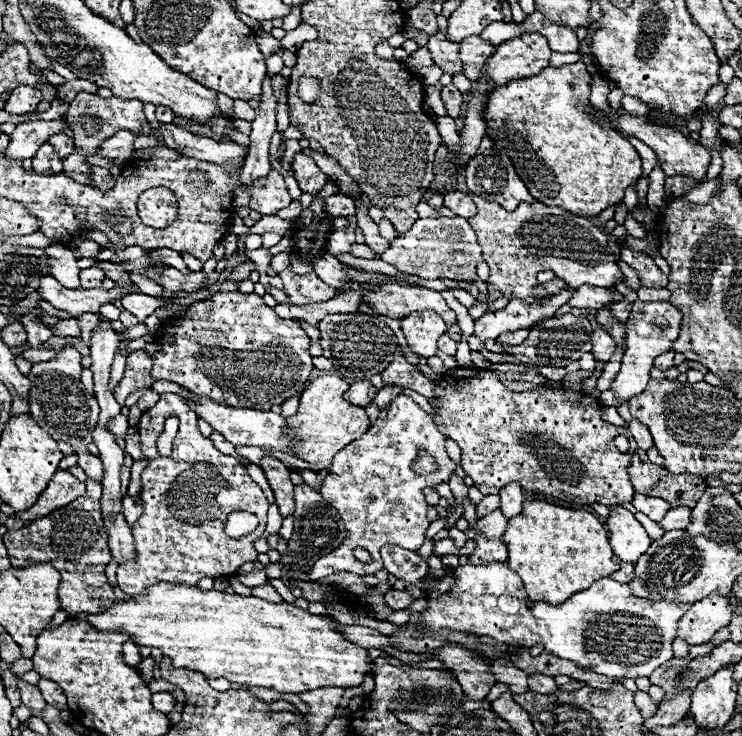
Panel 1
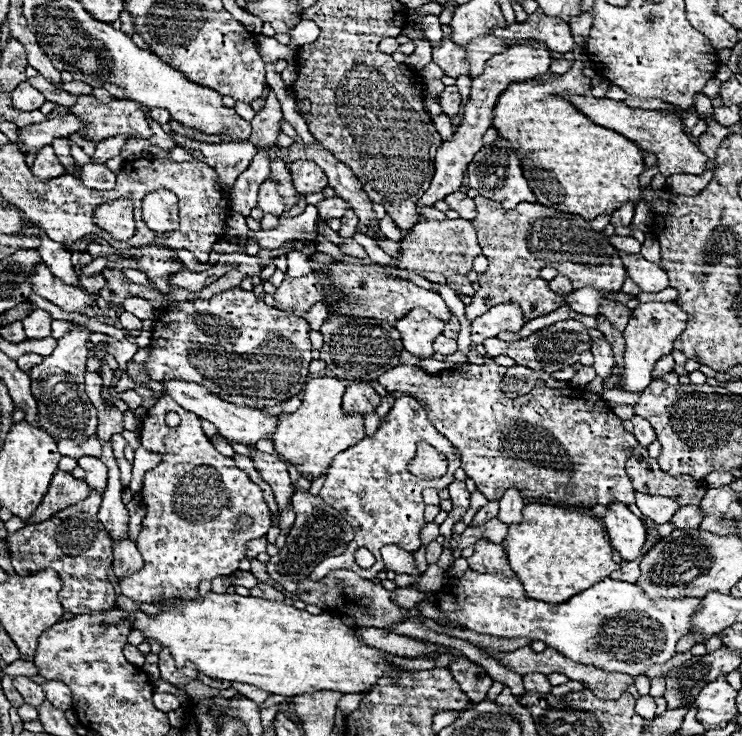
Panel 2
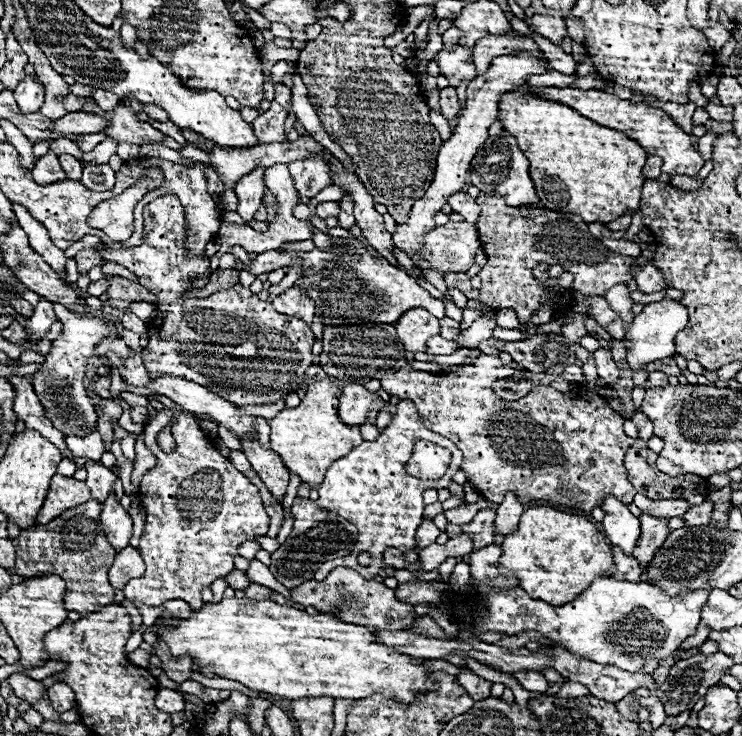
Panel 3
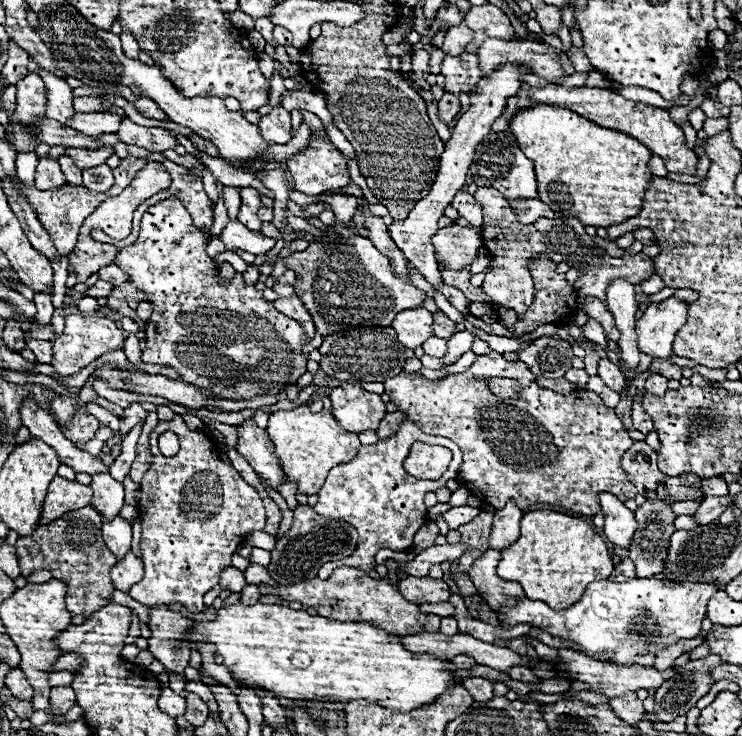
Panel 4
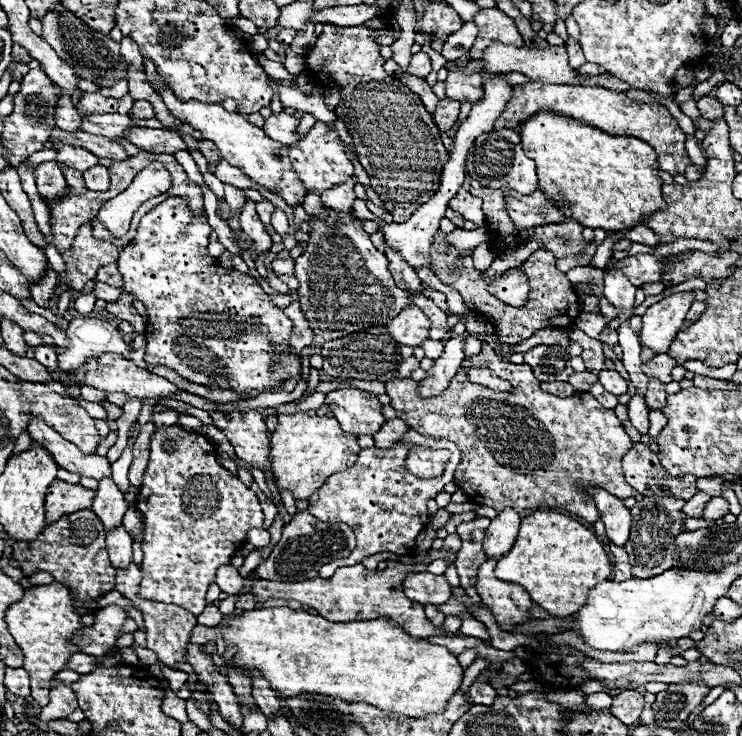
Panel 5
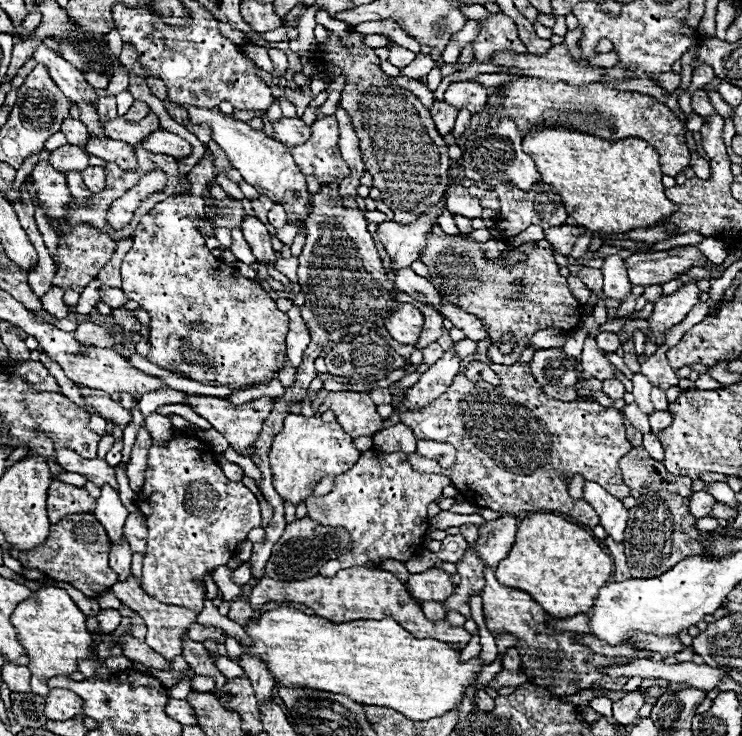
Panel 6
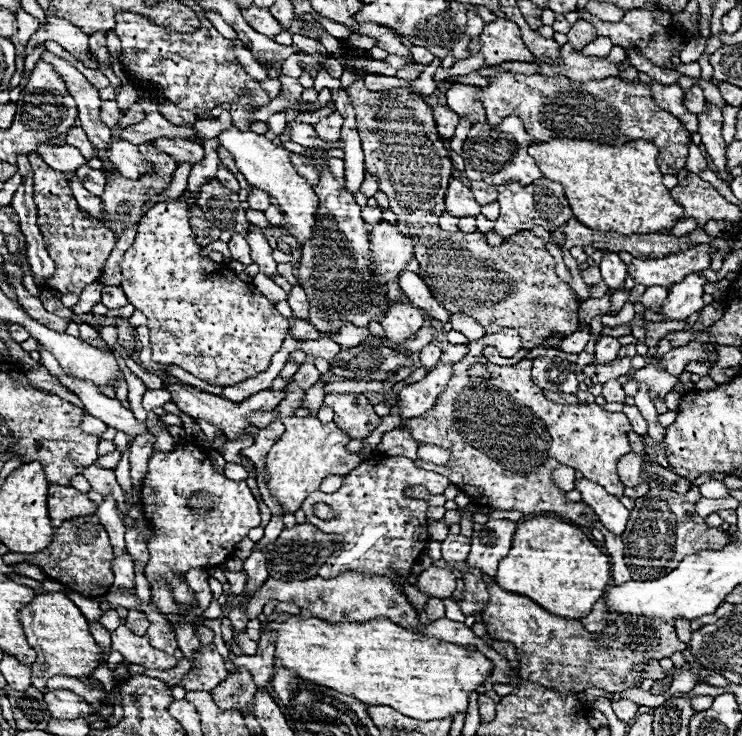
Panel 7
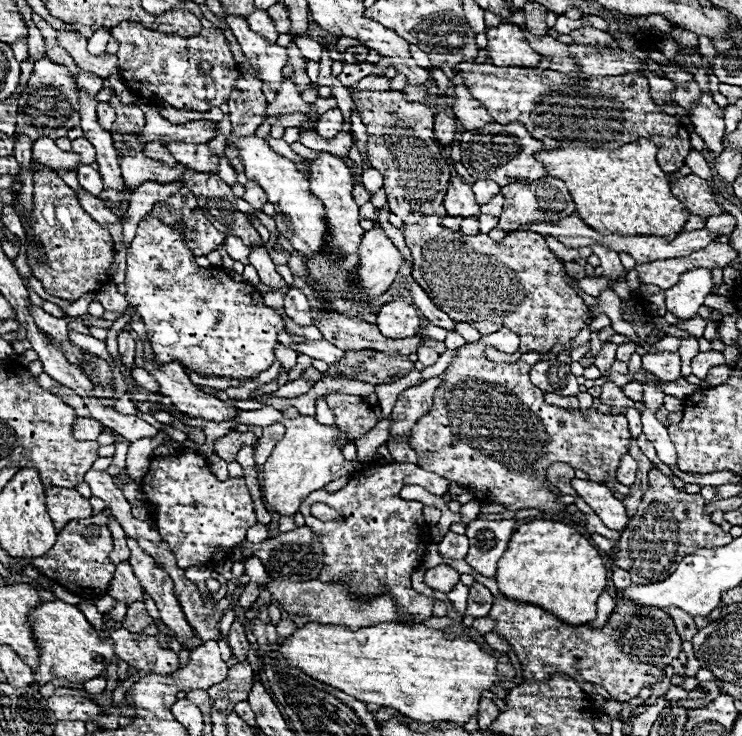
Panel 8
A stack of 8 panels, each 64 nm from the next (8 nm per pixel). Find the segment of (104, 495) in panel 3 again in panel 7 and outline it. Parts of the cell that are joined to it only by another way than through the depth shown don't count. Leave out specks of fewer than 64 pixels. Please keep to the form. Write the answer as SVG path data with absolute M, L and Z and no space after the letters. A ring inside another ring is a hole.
M106 496L104 502L98 506L96 516L100 516L100 522L104 524L108 536L110 536L110 542L114 546L114 556L122 556L126 552L126 542L124 542L126 528L120 518L120 510L116 508L116 504L110 496Z

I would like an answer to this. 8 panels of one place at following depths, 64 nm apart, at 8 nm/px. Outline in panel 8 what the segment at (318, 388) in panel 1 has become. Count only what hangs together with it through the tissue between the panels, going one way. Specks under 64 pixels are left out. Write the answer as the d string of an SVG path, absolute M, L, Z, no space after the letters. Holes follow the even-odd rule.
M298 416L298 418L282 418L282 424L286 426L286 434L280 442L276 442L270 458L262 466L262 492L264 502L268 508L278 512L280 516L294 518L298 512L302 500L314 492L324 490L328 482L354 474L356 464L344 460L340 448L334 444L338 430L332 426L318 424L310 416Z

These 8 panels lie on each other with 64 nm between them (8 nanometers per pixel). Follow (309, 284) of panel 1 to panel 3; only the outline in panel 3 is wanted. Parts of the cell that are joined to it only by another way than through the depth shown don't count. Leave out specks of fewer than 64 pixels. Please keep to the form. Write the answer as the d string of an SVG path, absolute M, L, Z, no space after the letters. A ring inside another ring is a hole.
M290 288L286 294L280 294L272 300L272 306L278 310L278 312L284 312L288 316L296 316L300 320L304 320L308 326L312 324L314 320L314 304L312 300L308 300L300 288Z

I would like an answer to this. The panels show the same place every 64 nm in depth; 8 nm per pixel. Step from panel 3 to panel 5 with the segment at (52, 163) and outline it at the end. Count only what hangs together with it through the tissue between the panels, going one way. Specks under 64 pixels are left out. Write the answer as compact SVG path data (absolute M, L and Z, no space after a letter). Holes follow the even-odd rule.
M42 162L34 170L38 192L42 198L48 200L60 200L64 194L68 194L68 186L64 180L64 174L56 162Z

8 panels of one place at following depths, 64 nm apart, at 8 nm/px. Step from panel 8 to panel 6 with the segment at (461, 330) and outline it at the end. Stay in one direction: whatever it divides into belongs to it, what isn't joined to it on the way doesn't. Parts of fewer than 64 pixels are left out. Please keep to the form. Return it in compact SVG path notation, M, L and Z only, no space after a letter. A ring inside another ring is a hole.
M442 300L442 314L444 314L444 318L448 318L456 328L464 330L466 338L470 338L470 340L474 340L474 342L484 340L484 338L488 336L488 334L486 334L486 328L482 326L482 322L480 322L476 316L468 314L468 312L456 308L456 306L450 306L446 300Z

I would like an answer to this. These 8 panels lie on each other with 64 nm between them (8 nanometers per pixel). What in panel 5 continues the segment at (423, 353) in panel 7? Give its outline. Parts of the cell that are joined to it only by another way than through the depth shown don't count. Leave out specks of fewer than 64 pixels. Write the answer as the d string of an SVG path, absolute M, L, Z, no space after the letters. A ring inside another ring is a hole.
M426 340L426 342L422 344L422 348L424 348L424 352L426 352L426 358L436 360L436 358L440 358L440 354L444 352L444 342L442 342L442 340Z

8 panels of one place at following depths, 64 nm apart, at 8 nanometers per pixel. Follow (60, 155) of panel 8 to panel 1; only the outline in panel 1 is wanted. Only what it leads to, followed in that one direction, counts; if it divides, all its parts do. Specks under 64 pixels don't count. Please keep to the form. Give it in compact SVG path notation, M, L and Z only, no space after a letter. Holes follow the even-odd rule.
M120 130L116 136L112 136L112 138L108 138L108 140L104 140L100 144L98 156L108 158L108 160L112 160L112 158L128 160L128 158L132 158L132 142L134 142L134 138L136 138L136 134L132 134L128 130Z

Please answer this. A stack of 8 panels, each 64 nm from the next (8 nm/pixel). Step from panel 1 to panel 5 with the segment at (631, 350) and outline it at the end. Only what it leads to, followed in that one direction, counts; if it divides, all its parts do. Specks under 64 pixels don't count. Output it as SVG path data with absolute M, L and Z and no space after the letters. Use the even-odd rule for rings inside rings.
M688 290L666 296L664 300L650 306L642 316L642 346L652 348L658 354L668 352L668 346L672 344L678 328L686 320L686 312L690 310L692 302L694 294L692 290Z

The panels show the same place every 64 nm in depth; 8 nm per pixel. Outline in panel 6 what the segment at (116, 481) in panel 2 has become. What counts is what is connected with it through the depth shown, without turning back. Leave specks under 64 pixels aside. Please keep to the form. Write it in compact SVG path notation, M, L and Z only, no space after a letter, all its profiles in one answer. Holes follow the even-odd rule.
M122 542L118 546L112 546L112 552L110 552L110 568L118 574L118 580L126 582L132 576L130 562L132 562L132 550L128 548L128 542Z

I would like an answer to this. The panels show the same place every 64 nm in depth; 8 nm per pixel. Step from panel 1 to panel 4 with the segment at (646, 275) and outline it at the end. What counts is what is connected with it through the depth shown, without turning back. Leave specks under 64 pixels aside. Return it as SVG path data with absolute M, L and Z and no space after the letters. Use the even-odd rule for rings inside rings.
M656 274L652 278L648 278L648 280L644 280L640 286L642 286L644 294L656 294L656 292L660 292L660 290L666 288L664 282L660 280L660 276L656 276Z

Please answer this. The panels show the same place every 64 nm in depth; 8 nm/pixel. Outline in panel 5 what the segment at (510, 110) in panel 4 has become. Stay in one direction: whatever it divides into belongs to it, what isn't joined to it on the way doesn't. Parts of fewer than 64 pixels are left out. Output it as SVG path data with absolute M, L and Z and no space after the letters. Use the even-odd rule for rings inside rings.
M526 82L512 88L512 98L506 104L504 114L494 122L494 130L516 128L530 116L540 112L552 112L558 116L568 116L580 124L598 128L610 136L632 136L648 142L660 156L660 168L664 172L684 174L690 164L688 152L684 148L686 136L682 134L674 116L662 104L644 104L628 98L624 92L614 92L602 86L568 86L568 84L544 84Z

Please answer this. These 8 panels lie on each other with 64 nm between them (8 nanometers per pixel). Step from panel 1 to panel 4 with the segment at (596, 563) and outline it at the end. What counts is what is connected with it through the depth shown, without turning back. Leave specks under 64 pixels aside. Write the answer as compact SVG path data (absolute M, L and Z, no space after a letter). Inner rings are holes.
M554 510L526 512L520 522L518 540L502 552L498 576L522 584L530 600L542 600L554 610L566 610L594 580L610 578L614 572L612 558L602 536L580 518Z

